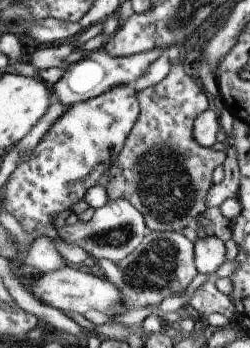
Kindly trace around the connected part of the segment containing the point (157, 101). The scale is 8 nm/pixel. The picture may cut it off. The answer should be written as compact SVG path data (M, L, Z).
M181 55L179 57L179 62L177 62L175 66L171 67L169 74L167 74L167 76L165 76L165 78L161 80L161 82L158 82L153 86L144 88L143 90L137 91L137 98L139 100L140 106L139 116L137 117L137 120L135 121L135 124L133 125L133 128L131 129L131 132L129 133L129 136L127 137L123 148L121 148L119 152L119 156L117 156L117 158L113 160L112 167L109 168L106 174L107 176L109 176L108 184L105 186L109 200L114 201L116 198L125 198L125 200L128 200L131 204L133 204L133 206L135 206L135 208L137 208L139 212L141 212L141 214L143 214L145 218L145 224L147 225L149 231L173 231L181 233L181 230L183 230L183 228L193 225L195 222L195 218L202 215L203 212L205 212L205 209L209 206L207 204L206 195L207 192L209 192L209 188L211 188L212 174L215 168L217 168L217 166L221 166L221 164L224 164L225 158L227 158L225 150L214 151L213 149L199 146L199 144L197 144L197 142L195 142L195 139L193 138L192 132L195 119L202 112L205 112L210 107L211 98L206 94L206 91L197 83L196 80L189 76L189 74L185 73L185 70L183 68L183 56Z

